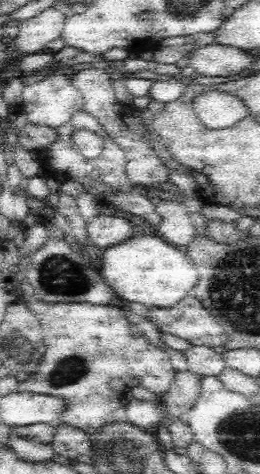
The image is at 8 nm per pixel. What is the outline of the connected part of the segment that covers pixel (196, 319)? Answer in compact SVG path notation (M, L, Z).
M192 295L184 297L174 307L149 308L147 319L161 333L189 341L192 346L222 347L229 340L224 327Z

